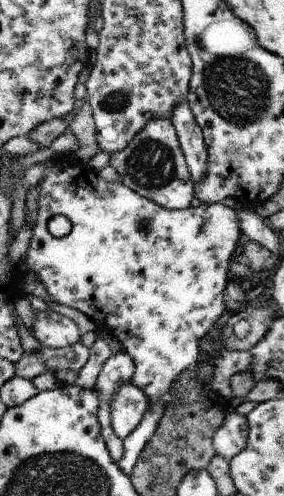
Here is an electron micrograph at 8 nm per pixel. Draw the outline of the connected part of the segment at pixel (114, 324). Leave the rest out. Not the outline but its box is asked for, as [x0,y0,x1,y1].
[26,154,241,474]

